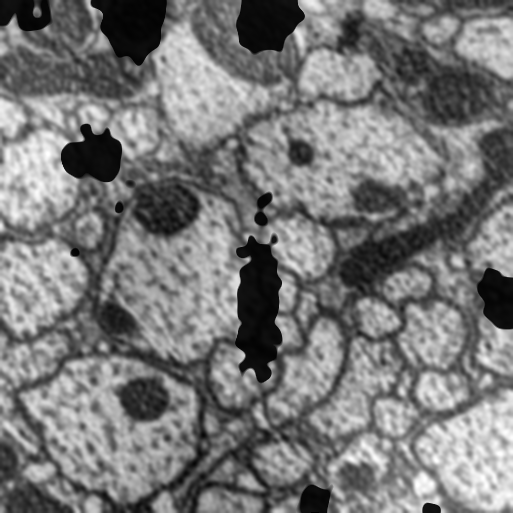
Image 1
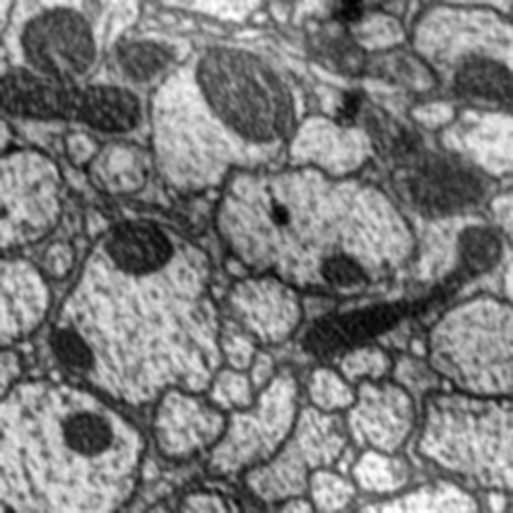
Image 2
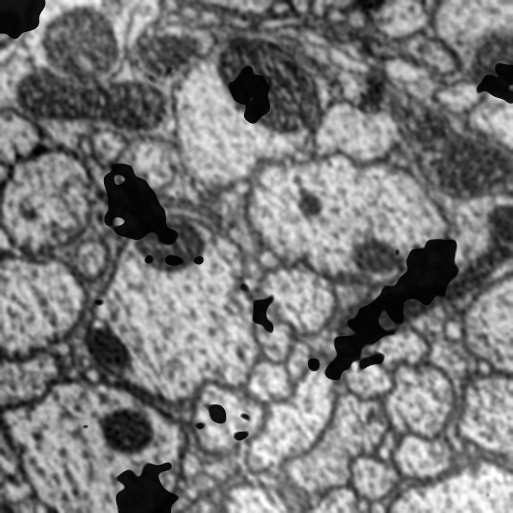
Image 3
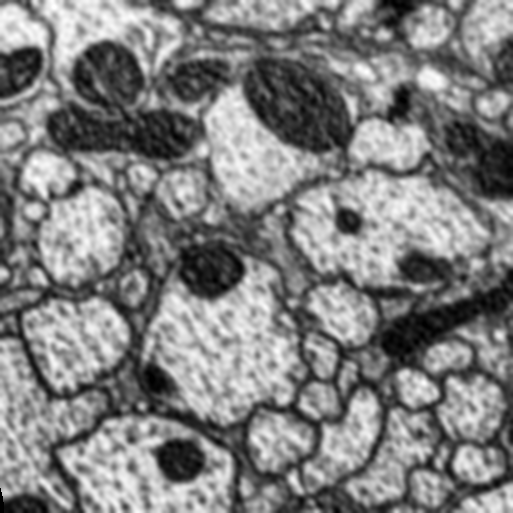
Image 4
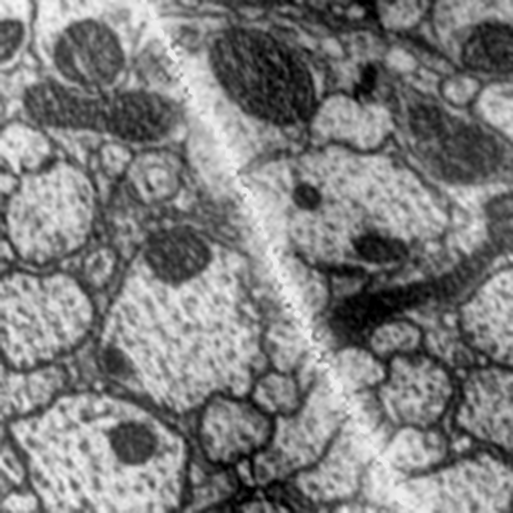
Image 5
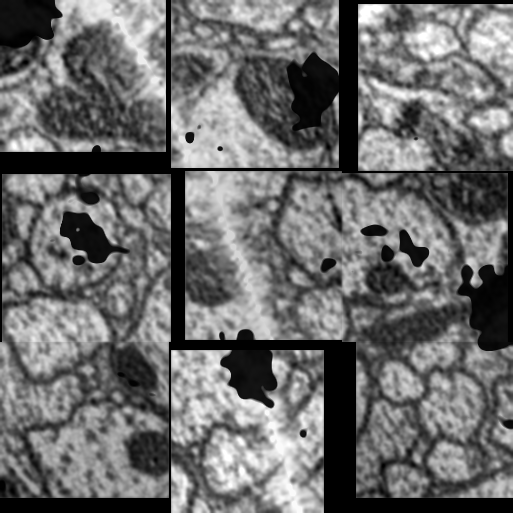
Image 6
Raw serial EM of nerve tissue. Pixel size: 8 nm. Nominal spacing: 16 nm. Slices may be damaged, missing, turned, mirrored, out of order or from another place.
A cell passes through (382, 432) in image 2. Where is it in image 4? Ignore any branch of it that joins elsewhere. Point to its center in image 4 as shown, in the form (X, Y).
(473, 410)

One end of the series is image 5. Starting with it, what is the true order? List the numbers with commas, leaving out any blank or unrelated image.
5, 4, 1, 3, 2, 6

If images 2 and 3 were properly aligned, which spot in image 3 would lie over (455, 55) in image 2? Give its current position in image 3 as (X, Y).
(477, 36)

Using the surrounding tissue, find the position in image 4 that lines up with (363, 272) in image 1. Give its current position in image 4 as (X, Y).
(404, 343)

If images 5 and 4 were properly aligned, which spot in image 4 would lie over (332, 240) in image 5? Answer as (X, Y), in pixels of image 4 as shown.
(378, 263)

